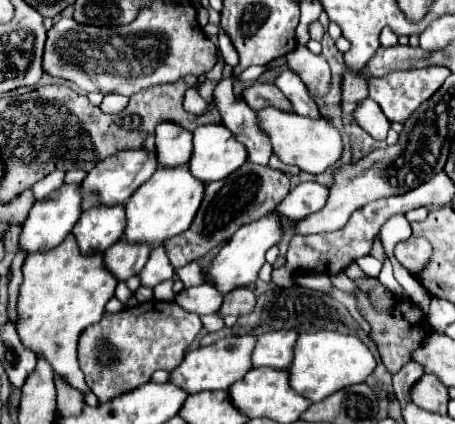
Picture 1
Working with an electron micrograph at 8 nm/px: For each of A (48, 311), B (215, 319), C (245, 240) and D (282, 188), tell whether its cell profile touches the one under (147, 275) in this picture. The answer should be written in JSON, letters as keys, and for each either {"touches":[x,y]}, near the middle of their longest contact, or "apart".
{"A":"apart","B":"apart","C":"apart","D":{"touches":[168,257]}}

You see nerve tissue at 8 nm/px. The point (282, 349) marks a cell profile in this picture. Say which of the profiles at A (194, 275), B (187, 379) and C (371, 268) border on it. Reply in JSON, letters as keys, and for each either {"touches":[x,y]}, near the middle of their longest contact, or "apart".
{"A":"apart","B":{"touches":[251,351]},"C":"apart"}

